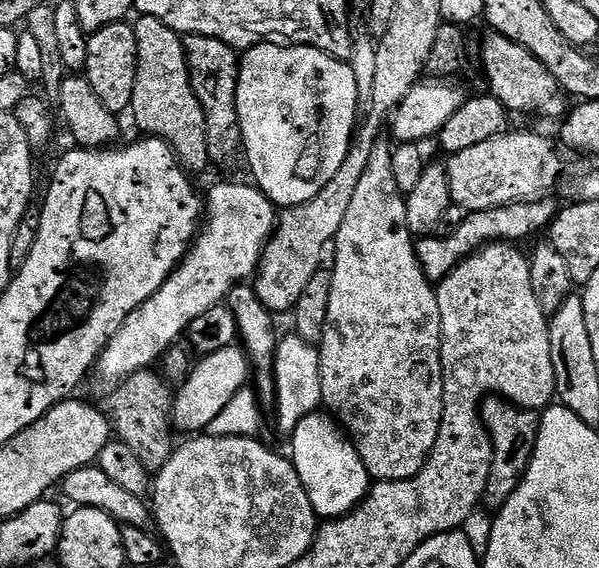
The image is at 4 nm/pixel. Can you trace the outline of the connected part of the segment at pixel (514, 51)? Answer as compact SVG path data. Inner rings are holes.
M486 32L482 38L482 70L486 73L485 89L500 104L506 106L507 111L518 114L539 114L542 118L561 119L564 110L558 106L550 106L560 97L558 81L528 48L520 48L508 36Z

